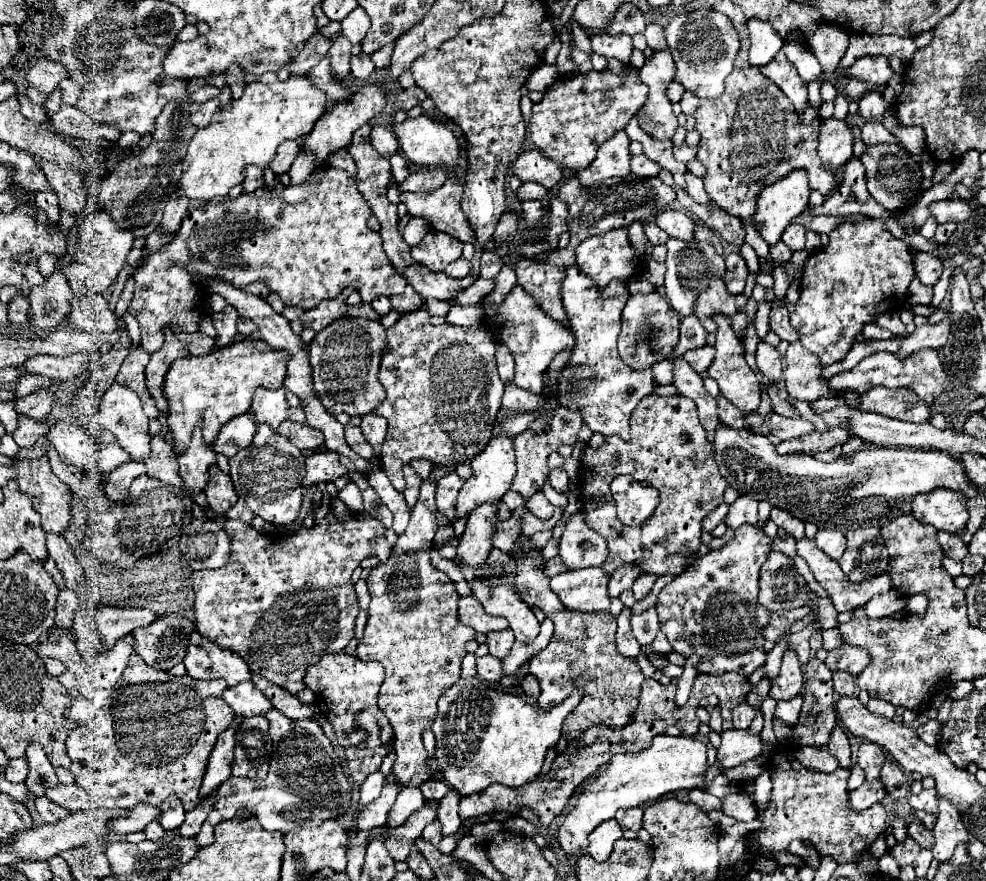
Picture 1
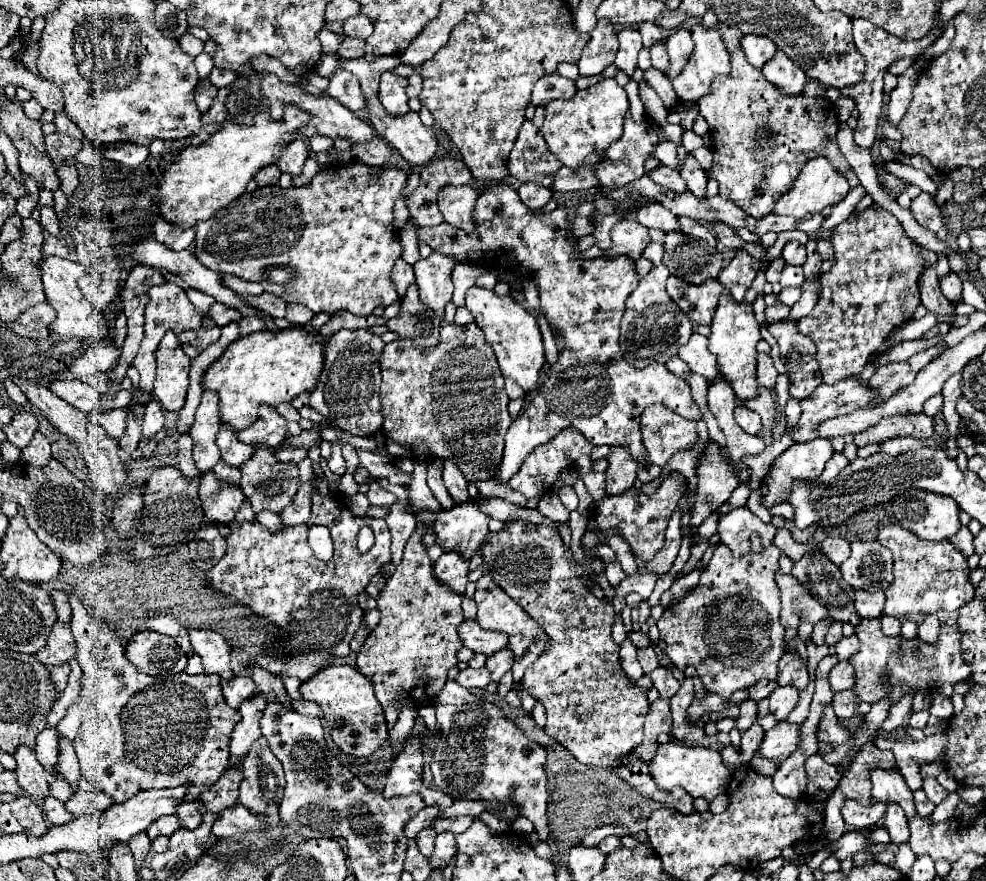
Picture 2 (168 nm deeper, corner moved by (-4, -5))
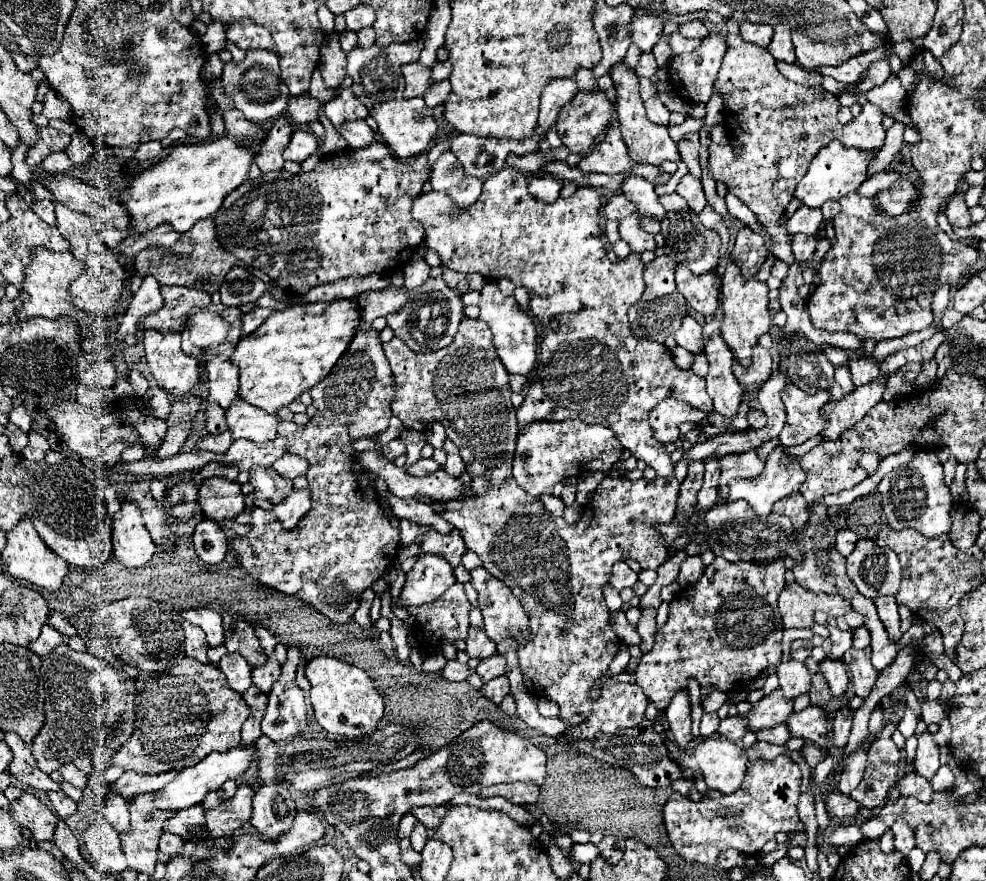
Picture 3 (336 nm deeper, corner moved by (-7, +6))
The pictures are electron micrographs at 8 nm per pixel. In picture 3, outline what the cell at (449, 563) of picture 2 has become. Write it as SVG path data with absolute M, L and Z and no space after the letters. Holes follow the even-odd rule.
M421 555L405 577L397 603L401 607L425 605L439 599L455 583L453 567L439 555Z

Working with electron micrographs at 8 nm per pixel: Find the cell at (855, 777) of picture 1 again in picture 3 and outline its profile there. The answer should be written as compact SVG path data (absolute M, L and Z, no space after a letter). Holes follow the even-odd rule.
M903 707L889 717L885 727L873 737L867 753L867 769L859 787L851 793L851 797L863 803L867 809L877 809L885 805L889 789L897 781L897 769L901 761L901 751L893 743L891 735L895 733L899 721L903 719Z

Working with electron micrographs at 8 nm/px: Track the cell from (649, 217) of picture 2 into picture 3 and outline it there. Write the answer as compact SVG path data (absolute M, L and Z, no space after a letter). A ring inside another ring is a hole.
M629 175L621 183L621 193L639 207L639 213L653 215L657 219L665 217L665 209L659 203L659 197L653 191L653 185L641 175Z

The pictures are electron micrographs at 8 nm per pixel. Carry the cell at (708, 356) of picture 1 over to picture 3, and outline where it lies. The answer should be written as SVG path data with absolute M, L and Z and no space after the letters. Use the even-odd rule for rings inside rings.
M691 315L683 317L681 327L675 331L675 341L683 349L687 349L691 353L699 353L699 347L701 347L701 325Z

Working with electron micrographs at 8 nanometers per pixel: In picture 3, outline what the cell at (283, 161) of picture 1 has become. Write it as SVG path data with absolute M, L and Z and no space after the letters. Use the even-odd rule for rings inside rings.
M299 129L299 131L293 133L289 145L285 147L283 159L301 163L301 161L305 161L307 157L311 157L315 151L317 151L317 139L315 139L315 135L309 133L309 131Z

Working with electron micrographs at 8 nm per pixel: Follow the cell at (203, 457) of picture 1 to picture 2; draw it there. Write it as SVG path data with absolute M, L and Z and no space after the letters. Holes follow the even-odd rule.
M204 390L194 424L190 428L194 440L194 460L198 470L212 470L218 464L220 450L216 446L216 434L220 426L222 420L218 414L218 396L210 390Z

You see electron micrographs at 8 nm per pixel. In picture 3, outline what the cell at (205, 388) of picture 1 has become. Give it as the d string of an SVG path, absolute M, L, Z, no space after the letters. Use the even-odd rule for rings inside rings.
M341 297L333 301L299 303L275 311L255 333L243 337L231 355L231 363L241 371L239 397L267 413L287 407L303 391L309 391L329 375L333 365L347 351L359 325L361 307Z

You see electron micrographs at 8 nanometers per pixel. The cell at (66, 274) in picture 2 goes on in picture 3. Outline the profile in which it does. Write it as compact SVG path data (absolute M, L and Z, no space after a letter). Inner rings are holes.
M35 247L31 251L31 263L25 267L23 275L23 291L29 295L29 301L23 303L27 317L47 317L57 319L63 313L75 313L75 305L69 299L69 285L75 277L83 273L83 265L71 257L71 253L57 253L43 247Z

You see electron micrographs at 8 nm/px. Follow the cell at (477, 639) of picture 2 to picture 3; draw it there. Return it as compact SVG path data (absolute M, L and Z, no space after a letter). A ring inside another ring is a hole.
M471 627L469 629L469 637L467 637L467 649L465 653L469 657L477 657L477 659L487 659L495 655L495 643L487 637L485 631Z

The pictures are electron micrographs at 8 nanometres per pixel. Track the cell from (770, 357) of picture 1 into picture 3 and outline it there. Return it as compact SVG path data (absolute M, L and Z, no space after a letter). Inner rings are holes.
M757 345L753 349L753 361L751 365L745 369L743 365L739 365L739 361L735 361L735 369L733 369L737 381L741 385L753 385L753 383L765 383L771 373L773 373L773 359L769 349Z

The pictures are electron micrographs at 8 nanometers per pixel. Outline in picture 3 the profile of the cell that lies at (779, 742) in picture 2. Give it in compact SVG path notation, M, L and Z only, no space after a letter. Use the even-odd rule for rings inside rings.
M809 705L801 713L791 713L791 717L787 719L787 727L795 737L803 737L805 741L815 743L817 747L829 747L827 741L829 715L831 715L829 709Z

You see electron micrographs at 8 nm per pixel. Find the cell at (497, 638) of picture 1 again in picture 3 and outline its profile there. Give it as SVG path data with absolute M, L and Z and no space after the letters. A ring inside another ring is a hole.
M495 653L493 657L483 659L483 661L479 663L479 667L475 669L475 673L477 673L485 683L491 681L491 679L495 679L495 677L499 677L499 675L503 675L503 673L505 673L505 657Z

